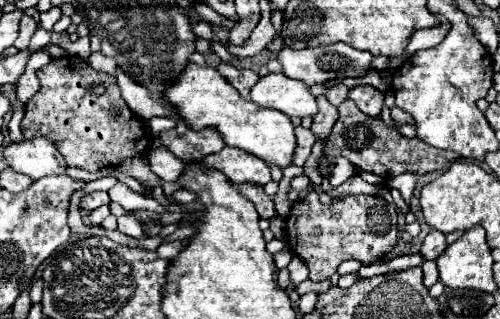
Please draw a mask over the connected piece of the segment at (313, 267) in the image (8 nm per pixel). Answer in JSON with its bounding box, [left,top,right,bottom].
[287,188,397,282]

